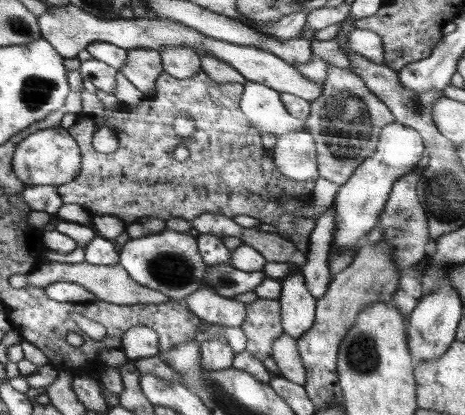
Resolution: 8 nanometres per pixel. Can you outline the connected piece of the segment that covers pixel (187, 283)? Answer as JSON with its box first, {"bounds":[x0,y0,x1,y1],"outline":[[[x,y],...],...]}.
{"bounds":[119,228,208,302],"outline":[[[165,228],[157,234],[129,239],[119,251],[120,265],[139,284],[182,302],[202,287],[205,268],[208,266],[198,249],[196,237]]]}

